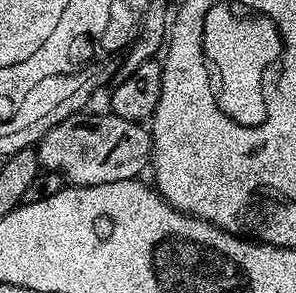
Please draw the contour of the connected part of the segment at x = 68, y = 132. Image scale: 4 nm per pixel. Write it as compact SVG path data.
M111 113L84 114L59 121L43 135L36 147L41 166L58 172L69 184L79 187L139 178L151 162L151 132L141 123Z

